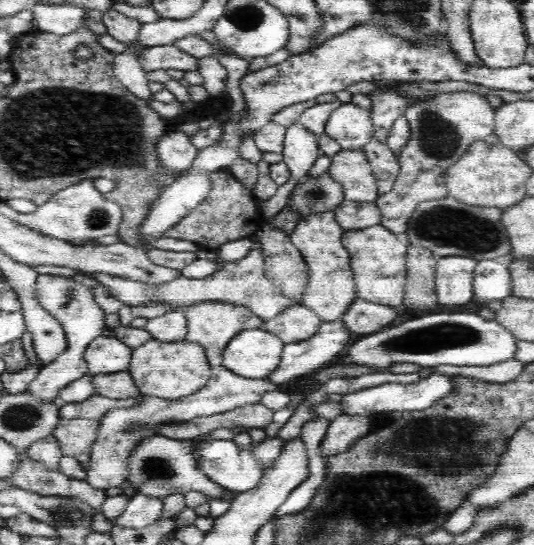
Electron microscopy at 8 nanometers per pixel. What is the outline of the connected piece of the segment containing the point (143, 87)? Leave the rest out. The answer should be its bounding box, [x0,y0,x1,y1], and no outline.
[113,51,152,99]

